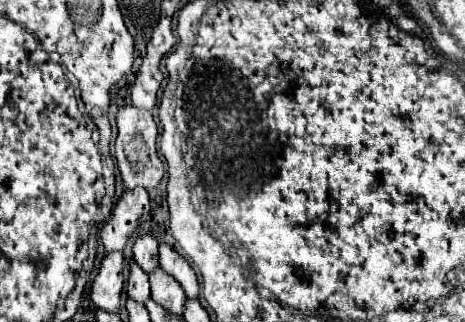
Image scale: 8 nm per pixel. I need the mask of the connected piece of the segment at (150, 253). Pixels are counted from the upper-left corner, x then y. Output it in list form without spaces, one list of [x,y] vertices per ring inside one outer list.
[[[140,235],[134,243],[134,261],[150,273],[158,265],[158,241],[152,235]]]

